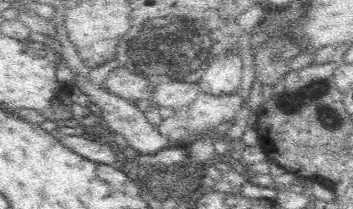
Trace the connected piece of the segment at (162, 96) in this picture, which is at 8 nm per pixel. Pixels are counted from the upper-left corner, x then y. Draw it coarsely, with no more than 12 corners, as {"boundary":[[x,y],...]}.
{"boundary":[[193,81],[162,82],[151,99],[163,108],[187,107],[200,93]]}

